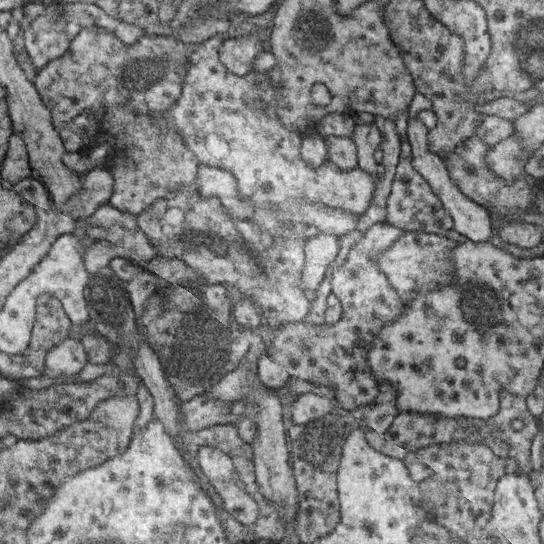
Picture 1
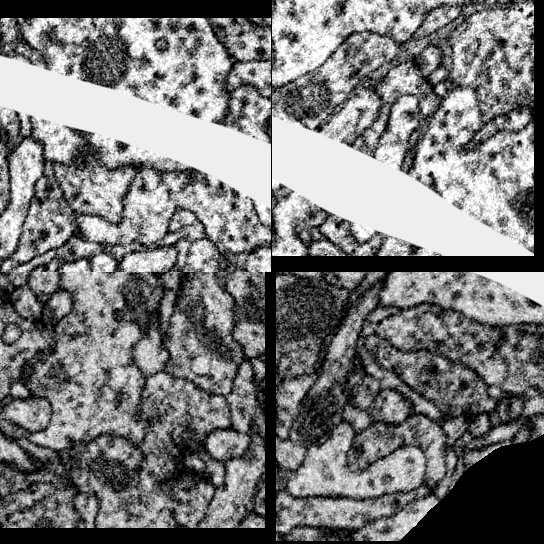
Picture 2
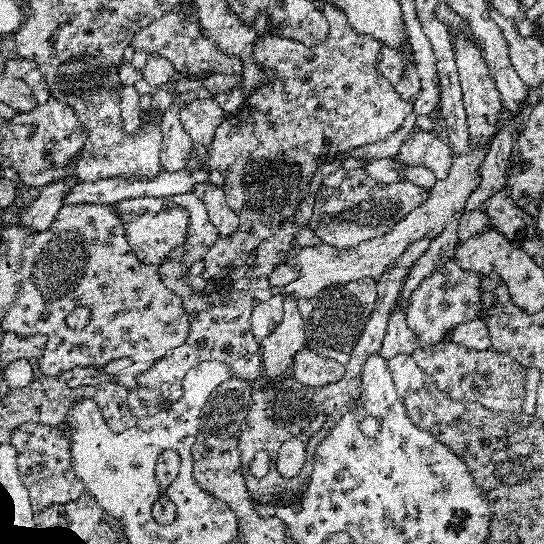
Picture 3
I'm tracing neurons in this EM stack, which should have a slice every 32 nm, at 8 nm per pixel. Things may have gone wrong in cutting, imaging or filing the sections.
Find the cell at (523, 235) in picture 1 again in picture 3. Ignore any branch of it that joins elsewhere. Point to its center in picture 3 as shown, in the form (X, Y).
(0, 192)

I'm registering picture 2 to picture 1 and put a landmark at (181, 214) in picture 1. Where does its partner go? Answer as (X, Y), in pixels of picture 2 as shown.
(195, 362)

